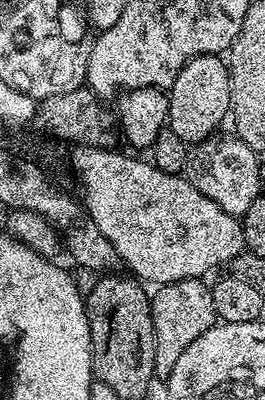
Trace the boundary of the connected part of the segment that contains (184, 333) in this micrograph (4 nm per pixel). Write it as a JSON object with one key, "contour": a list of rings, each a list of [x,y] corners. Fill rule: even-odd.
{"contour":[[[203,278],[176,280],[161,286],[157,291],[157,295],[151,296],[153,335],[156,342],[154,345],[155,378],[164,381],[167,380],[170,369],[174,369],[178,356],[195,339],[202,337],[206,329],[215,327],[218,320],[211,286]]]}

